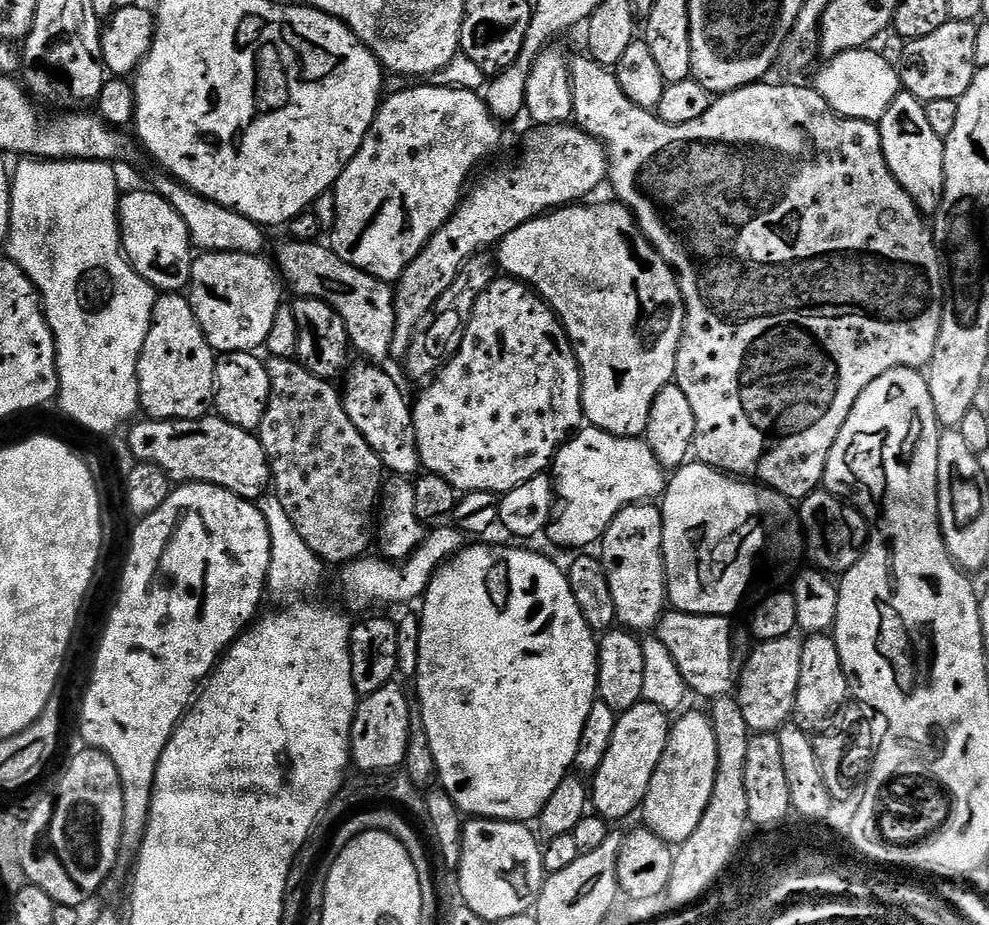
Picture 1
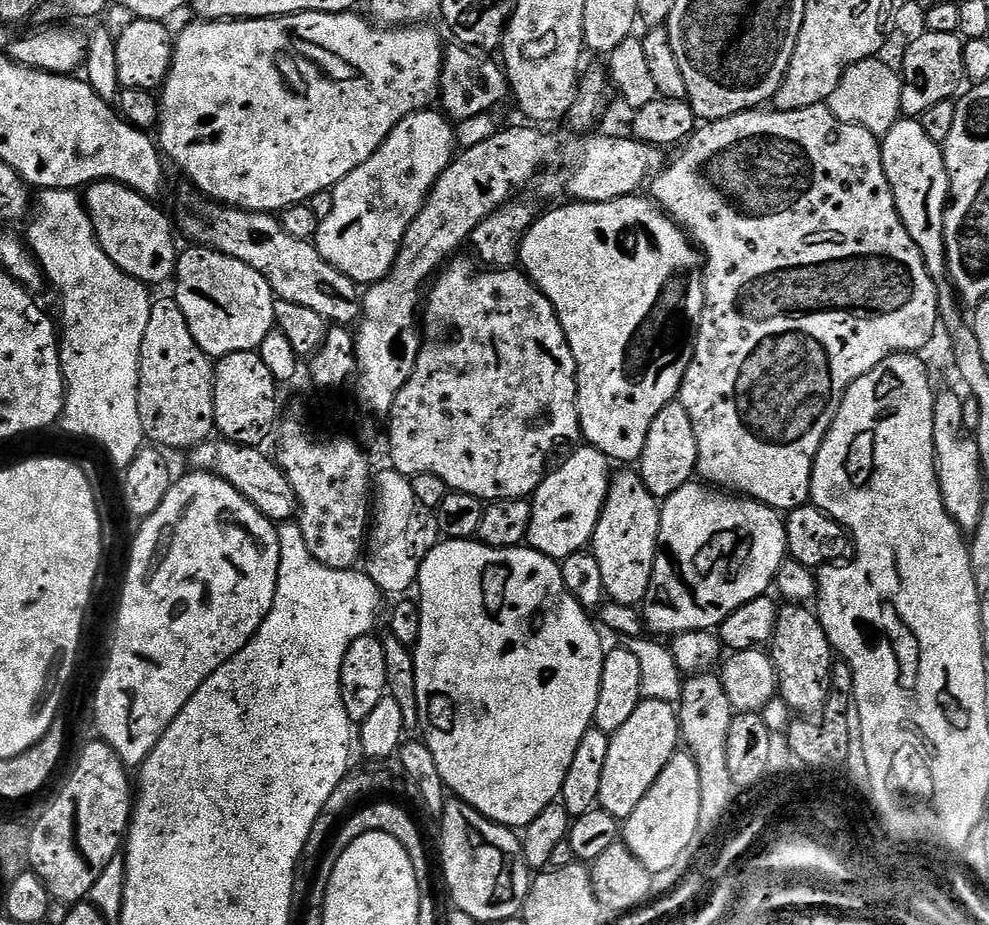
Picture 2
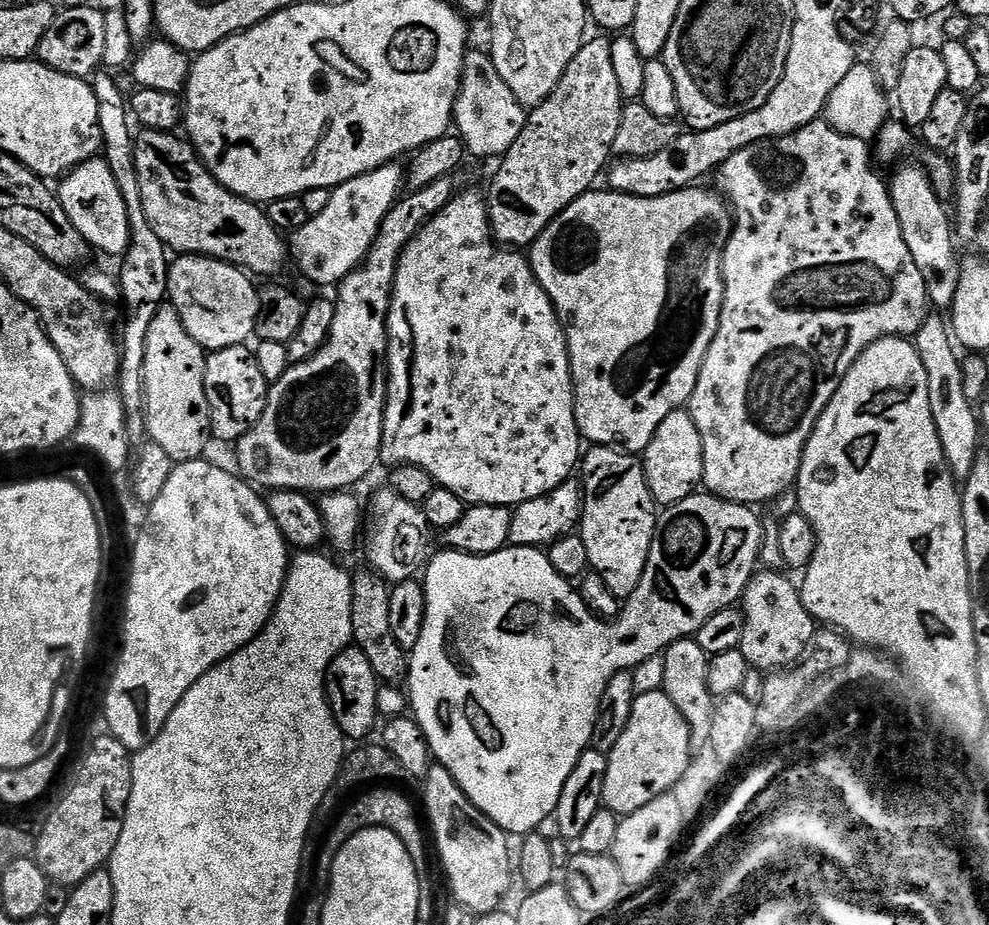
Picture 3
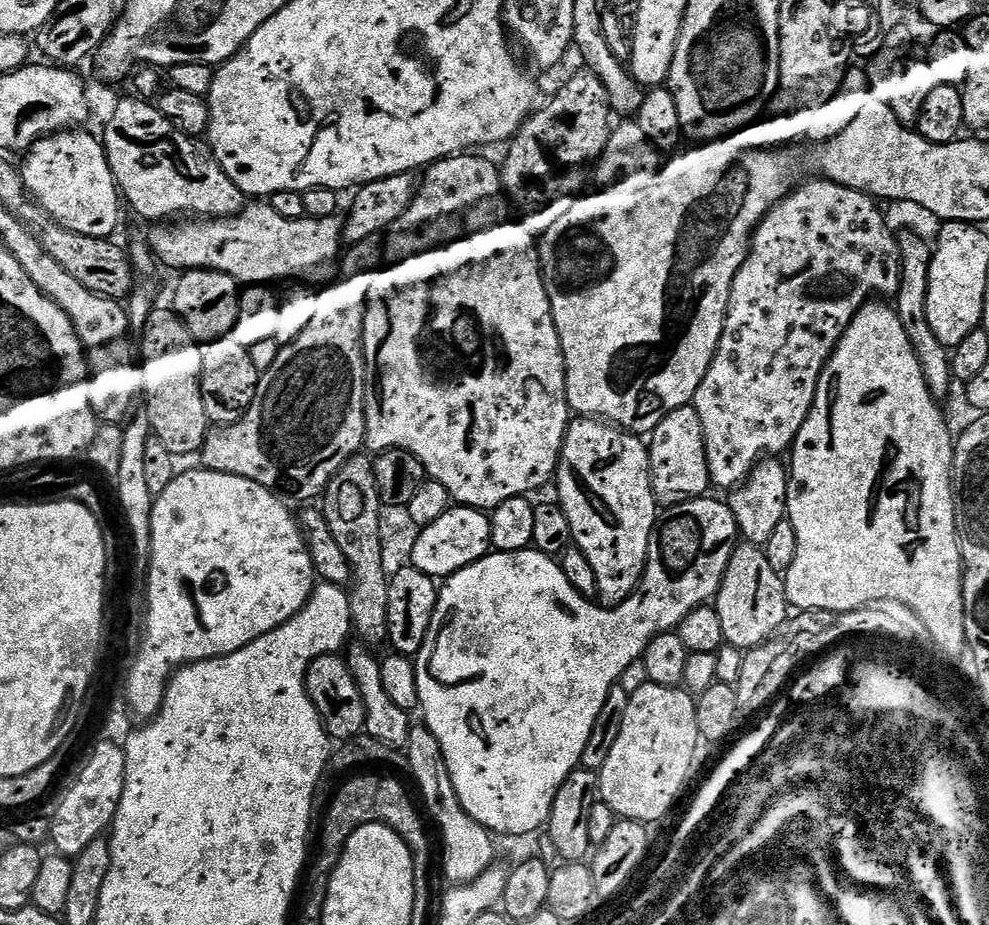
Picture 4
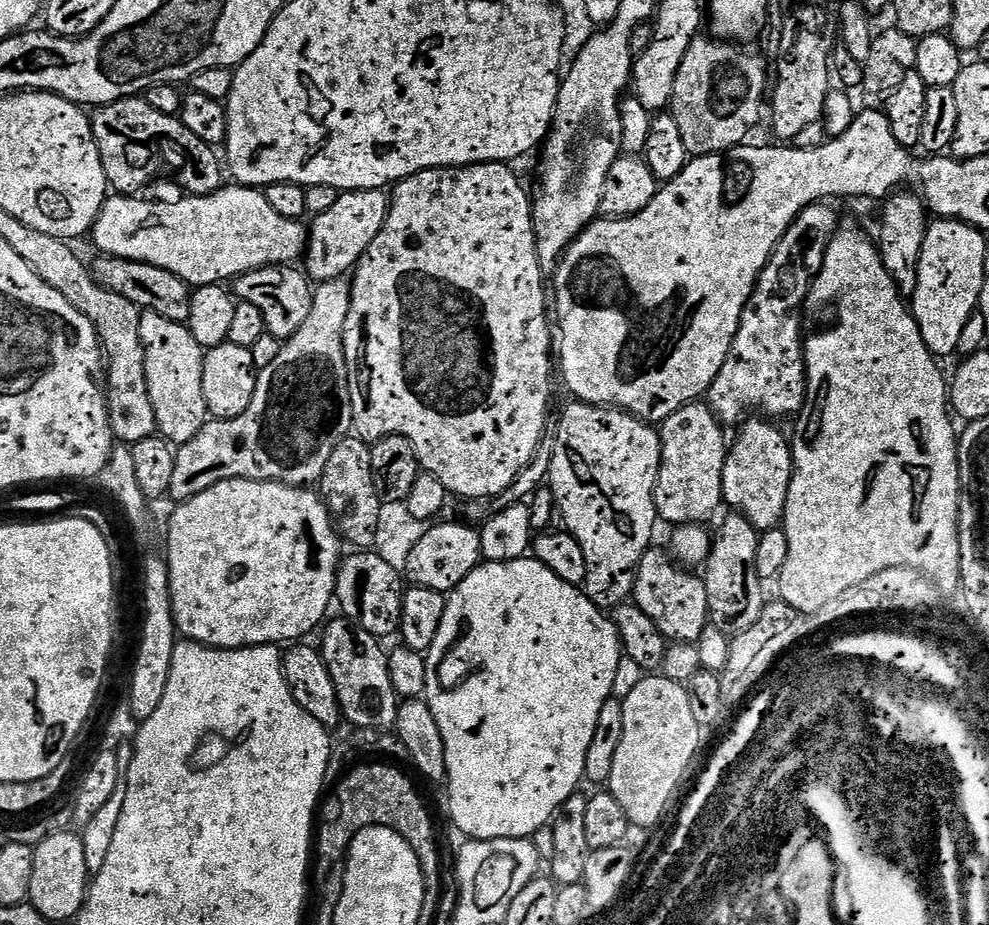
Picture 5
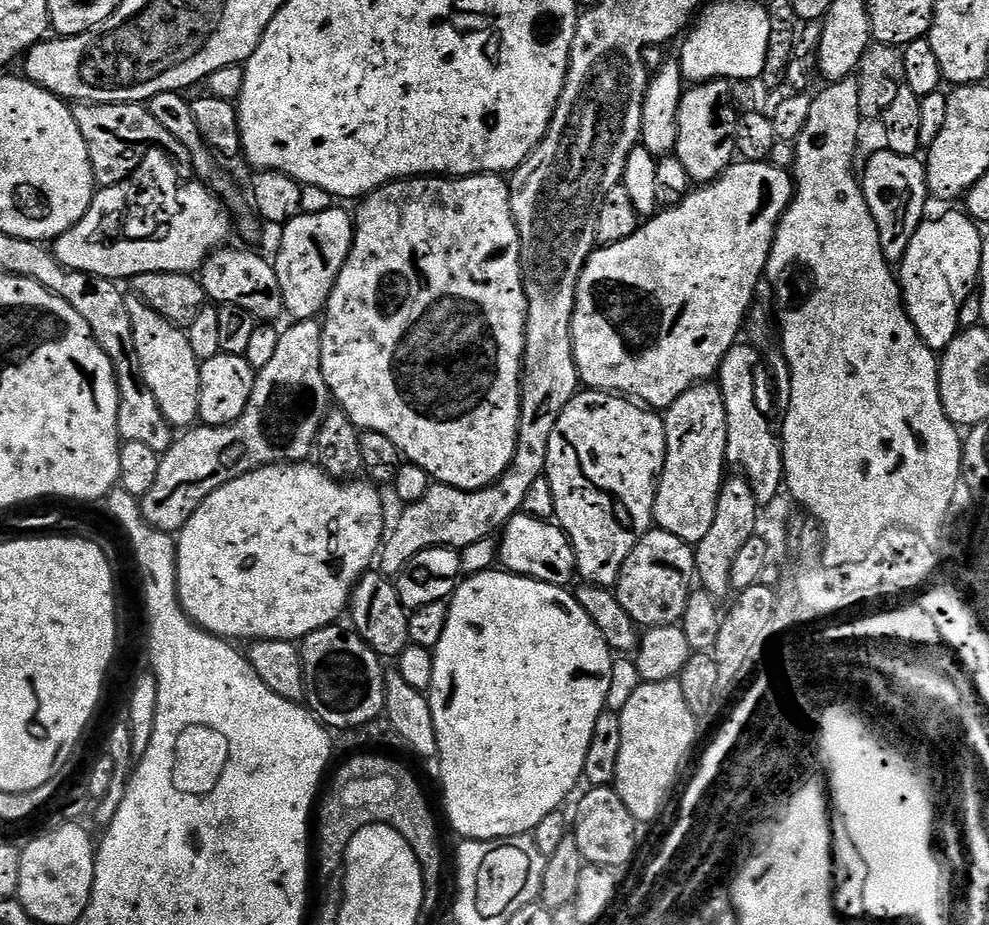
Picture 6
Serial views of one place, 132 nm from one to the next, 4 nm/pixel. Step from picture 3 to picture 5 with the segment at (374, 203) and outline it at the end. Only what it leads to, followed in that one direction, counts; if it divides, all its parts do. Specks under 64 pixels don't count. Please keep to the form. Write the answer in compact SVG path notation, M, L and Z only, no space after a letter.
M221 186L209 196L185 195L182 205L162 209L129 206L126 195L112 194L104 201L102 210L92 227L90 240L96 243L96 252L105 256L117 256L123 260L142 262L150 266L162 266L170 274L178 274L193 289L207 284L235 281L237 276L268 268L271 264L295 265L305 255L309 233L300 220L282 218L282 214L270 206L267 195L261 189L247 186Z

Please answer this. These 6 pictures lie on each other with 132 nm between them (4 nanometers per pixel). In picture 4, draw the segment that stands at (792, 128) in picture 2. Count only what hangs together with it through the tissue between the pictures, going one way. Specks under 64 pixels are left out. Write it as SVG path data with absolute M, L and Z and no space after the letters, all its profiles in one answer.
M812 178L809 184L801 183L799 186L792 189L775 208L771 208L764 220L756 228L756 231L752 233L752 243L748 250L748 256L742 262L742 266L738 270L738 274L734 278L734 286L730 290L730 302L728 303L728 313L726 314L726 322L724 323L724 329L722 330L722 338L718 342L718 350L714 354L714 358L710 362L710 370L706 374L706 378L702 378L702 386L698 386L696 391L696 397L691 402L691 407L698 410L698 418L702 418L702 430L704 431L704 445L706 446L706 462L708 463L708 469L710 470L710 478L712 484L715 487L728 488L727 490L735 490L748 479L753 468L765 458L776 458L781 454L779 452L787 453L791 449L792 443L796 440L798 430L802 430L802 422L806 422L806 418L810 414L812 409L812 403L816 397L816 391L818 390L818 382L820 381L820 375L824 372L824 368L828 365L828 360L832 357L832 351L838 346L838 342L842 338L844 331L850 326L850 322L858 314L858 310L869 303L873 298L892 298L895 297L897 290L900 289L900 246L898 243L897 233L891 232L888 229L888 220L880 213L881 205L872 197L862 194L858 190L850 190L846 186L841 184L835 184L832 180L826 180L823 178Z

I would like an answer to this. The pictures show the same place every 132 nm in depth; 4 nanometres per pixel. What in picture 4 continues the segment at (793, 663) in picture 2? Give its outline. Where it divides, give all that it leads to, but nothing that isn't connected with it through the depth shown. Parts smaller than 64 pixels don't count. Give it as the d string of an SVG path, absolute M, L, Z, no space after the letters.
M747 542L737 547L716 595L714 607L718 622L722 622L725 645L741 650L762 647L777 635L780 627L783 629L789 623L790 605L783 575L771 568L763 547Z

